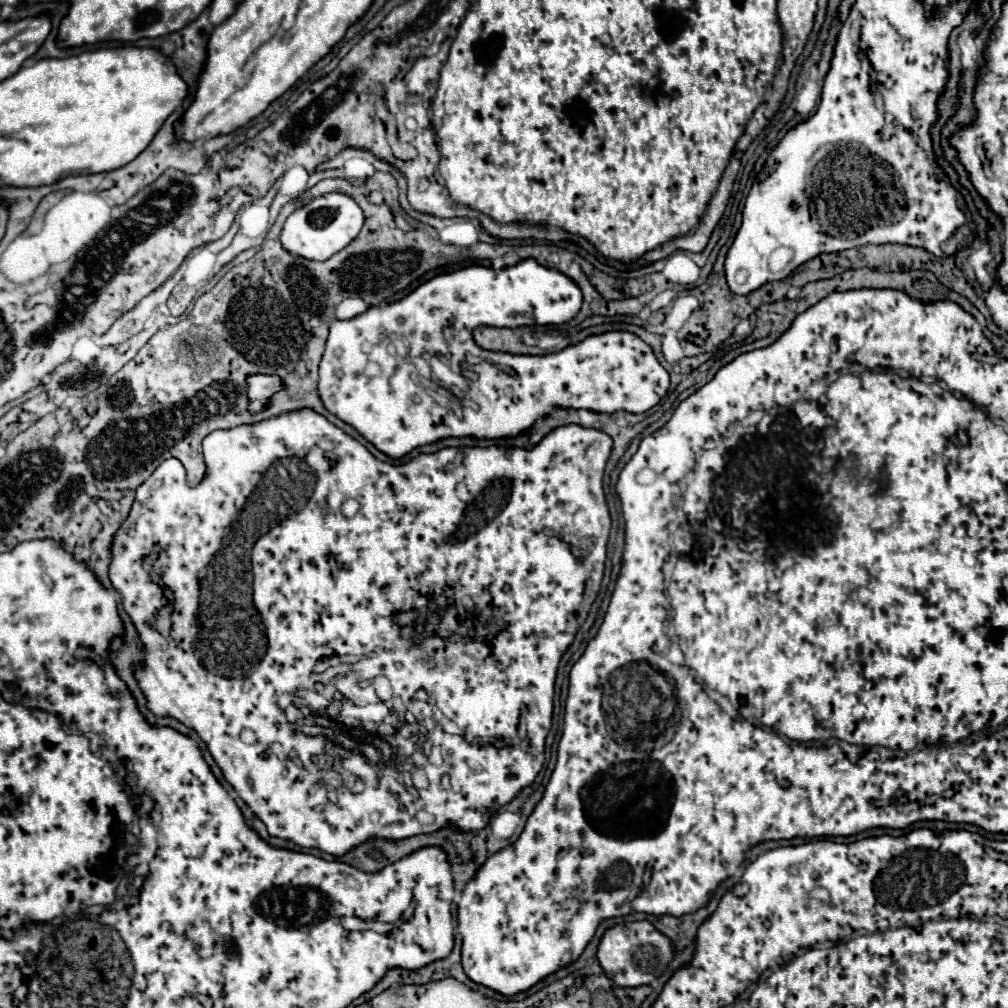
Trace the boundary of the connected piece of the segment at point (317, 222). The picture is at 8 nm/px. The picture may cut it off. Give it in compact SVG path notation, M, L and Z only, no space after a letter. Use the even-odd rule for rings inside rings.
M341 192L325 194L297 208L287 218L283 232L281 232L281 244L291 254L297 254L309 260L327 260L339 250L343 250L361 232L363 222L365 222L365 214L351 196L341 194Z

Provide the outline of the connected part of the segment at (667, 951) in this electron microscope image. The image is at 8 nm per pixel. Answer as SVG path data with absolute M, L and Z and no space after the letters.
M647 920L615 924L613 928L607 928L597 948L597 960L603 972L619 986L643 986L653 982L665 970L671 958L673 958L671 940L657 932L655 926Z

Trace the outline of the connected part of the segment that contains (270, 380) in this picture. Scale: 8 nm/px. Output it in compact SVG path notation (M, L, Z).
M249 374L247 376L247 410L251 414L259 414L261 410L269 408L273 394L281 390L281 378L279 376L267 376L267 374Z

